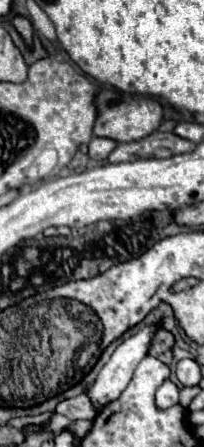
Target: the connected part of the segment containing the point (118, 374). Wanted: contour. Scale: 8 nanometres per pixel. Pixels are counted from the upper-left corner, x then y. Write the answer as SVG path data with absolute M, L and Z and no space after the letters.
M146 326L136 336L126 338L116 348L110 362L102 368L94 386L88 390L88 396L90 396L96 412L102 410L102 406L106 406L106 402L116 400L124 392L136 366L148 354L148 346L152 342L154 332L156 332L154 326Z

